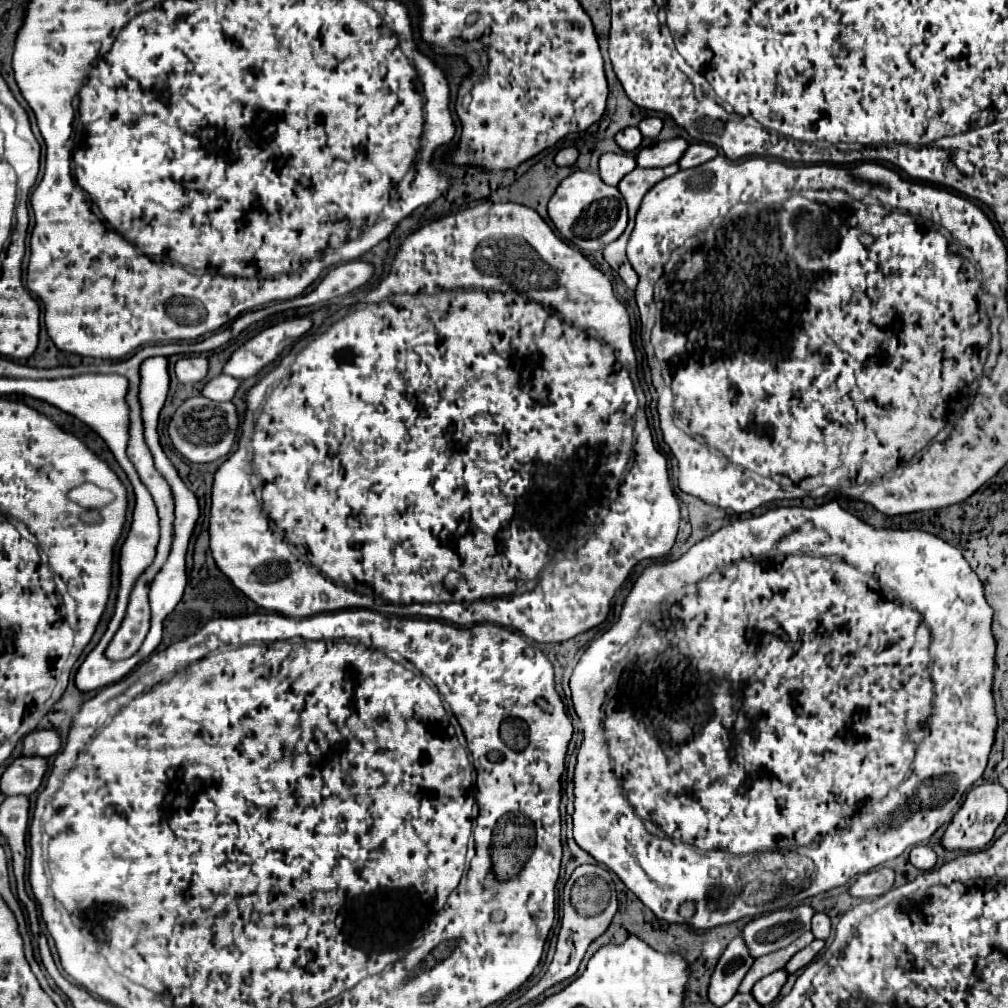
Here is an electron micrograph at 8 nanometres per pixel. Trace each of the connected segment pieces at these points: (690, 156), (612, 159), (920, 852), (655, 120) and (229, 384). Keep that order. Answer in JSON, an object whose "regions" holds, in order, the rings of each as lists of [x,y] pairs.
{"regions":[[[[695,143],[695,145],[689,145],[687,151],[683,153],[683,157],[679,159],[679,167],[681,169],[691,169],[691,167],[697,167],[705,161],[711,161],[717,157],[717,149],[715,147],[709,147],[709,145],[703,145],[703,143]]],[[[605,153],[599,159],[599,177],[607,185],[617,185],[627,173],[637,167],[635,157],[627,153]]],[[[913,847],[911,853],[909,853],[909,861],[911,861],[917,869],[927,871],[927,869],[931,869],[931,867],[935,865],[937,855],[935,855],[935,851],[933,851],[931,847]]],[[[647,117],[639,123],[639,131],[643,133],[643,137],[657,137],[661,127],[663,127],[663,123],[659,117]]],[[[217,375],[215,379],[211,379],[211,381],[205,383],[201,395],[207,397],[207,399],[211,399],[211,401],[217,401],[217,403],[231,401],[233,395],[235,395],[235,391],[237,391],[237,387],[239,387],[239,381],[235,377]]]]}

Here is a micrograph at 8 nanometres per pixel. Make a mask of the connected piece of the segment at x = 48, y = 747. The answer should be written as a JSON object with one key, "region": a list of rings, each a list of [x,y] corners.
{"region":[[[37,729],[23,739],[21,753],[27,757],[51,757],[59,751],[59,747],[61,747],[61,739],[55,731]]]}

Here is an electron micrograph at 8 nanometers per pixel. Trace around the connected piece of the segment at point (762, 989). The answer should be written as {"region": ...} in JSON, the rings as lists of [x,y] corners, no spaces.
{"region":[[[785,969],[783,971],[775,971],[771,975],[767,975],[765,979],[759,979],[753,989],[751,989],[751,995],[753,999],[759,1003],[759,1005],[769,1005],[781,991],[781,987],[785,985],[787,981],[787,973]]]}

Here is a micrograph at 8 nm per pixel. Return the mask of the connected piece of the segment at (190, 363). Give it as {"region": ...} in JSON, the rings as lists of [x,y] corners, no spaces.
{"region":[[[183,357],[175,363],[175,375],[181,383],[197,383],[207,375],[207,357]]]}

